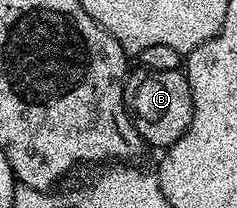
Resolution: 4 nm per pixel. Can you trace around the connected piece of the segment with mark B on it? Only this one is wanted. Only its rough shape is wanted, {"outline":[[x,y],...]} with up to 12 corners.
{"outline":[[181,69],[129,71],[126,111],[147,147],[184,136],[194,111]]}

